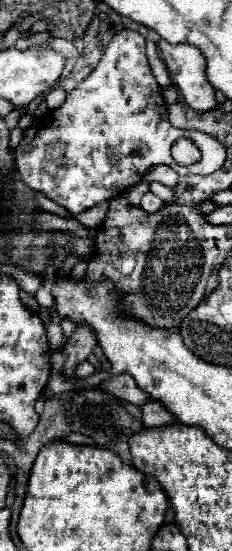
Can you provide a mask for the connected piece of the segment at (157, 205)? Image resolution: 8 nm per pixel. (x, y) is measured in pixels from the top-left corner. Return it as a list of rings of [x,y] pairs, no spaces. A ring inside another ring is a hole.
[[[148,192],[144,198],[142,198],[142,210],[146,210],[146,212],[158,212],[162,206],[164,206],[164,200],[160,200],[156,194],[152,194],[152,192]]]

